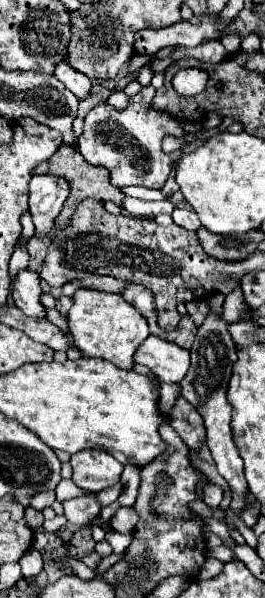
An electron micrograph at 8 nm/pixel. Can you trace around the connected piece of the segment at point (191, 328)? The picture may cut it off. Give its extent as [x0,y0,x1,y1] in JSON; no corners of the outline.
[173,313,197,349]

